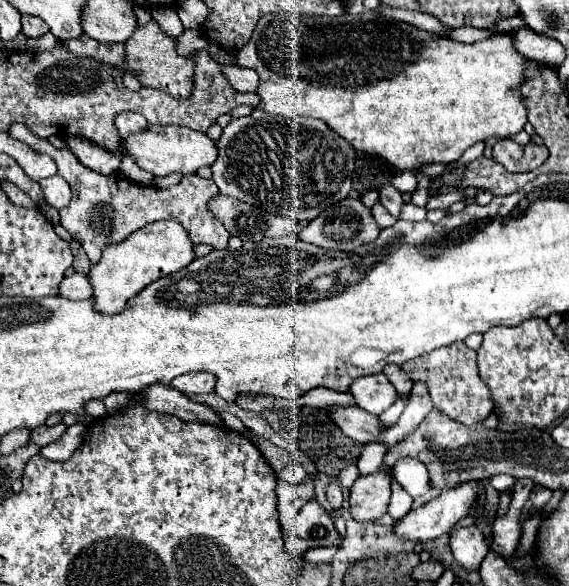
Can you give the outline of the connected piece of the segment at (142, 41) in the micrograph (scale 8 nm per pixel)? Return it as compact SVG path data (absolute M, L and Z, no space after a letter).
M150 21L144 27L138 27L130 39L124 43L126 59L122 63L122 71L132 71L138 75L142 85L158 87L174 97L188 97L192 91L192 75L194 75L194 63L190 57L180 57L176 53L176 39L170 39L168 35L162 35L162 29Z

